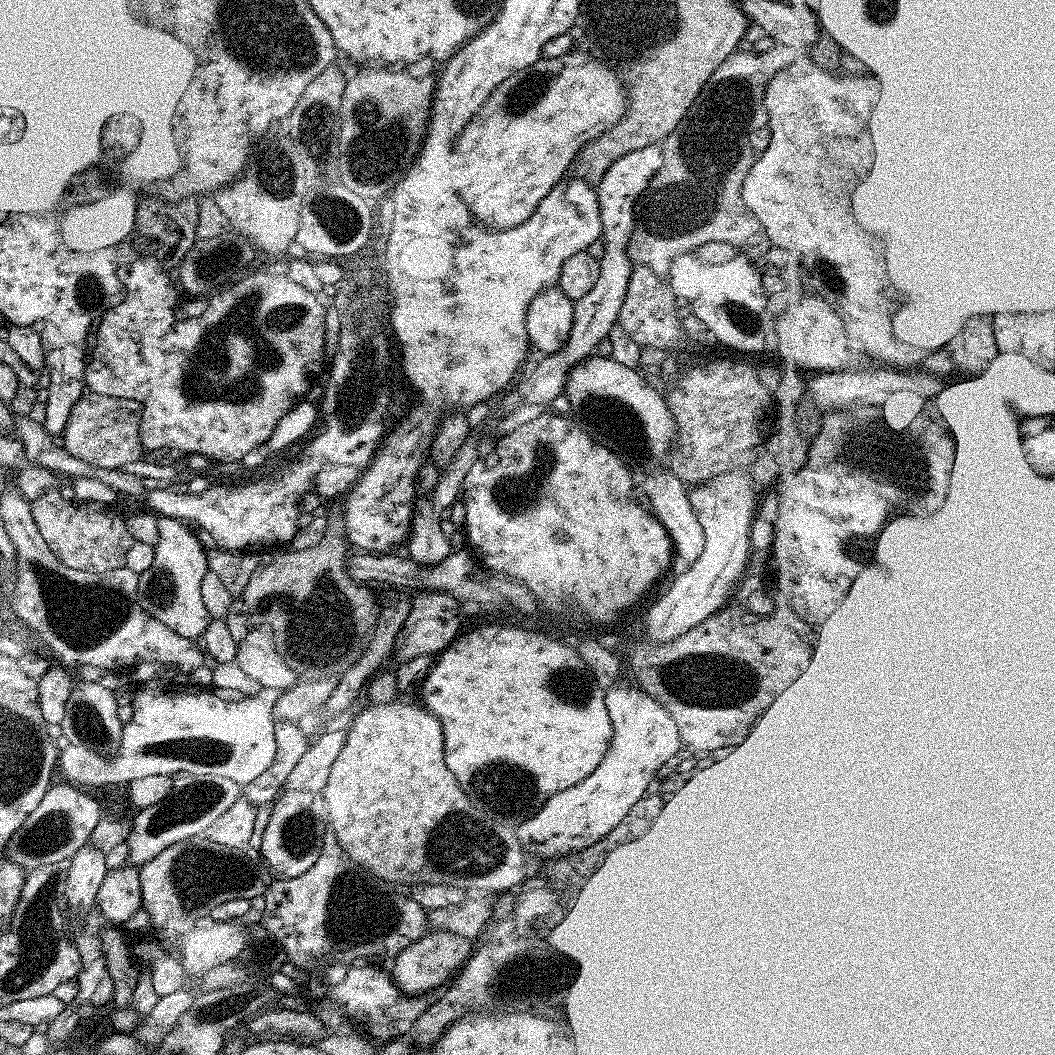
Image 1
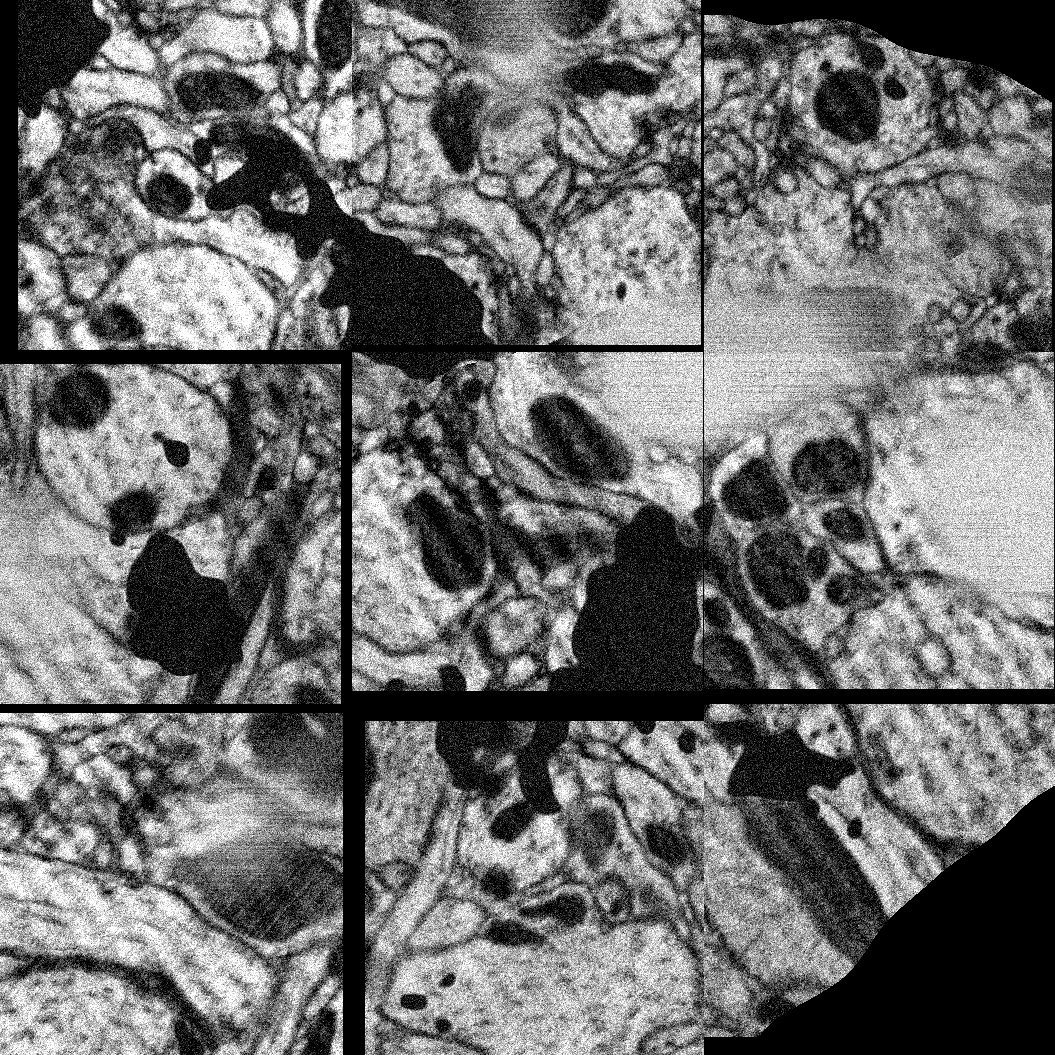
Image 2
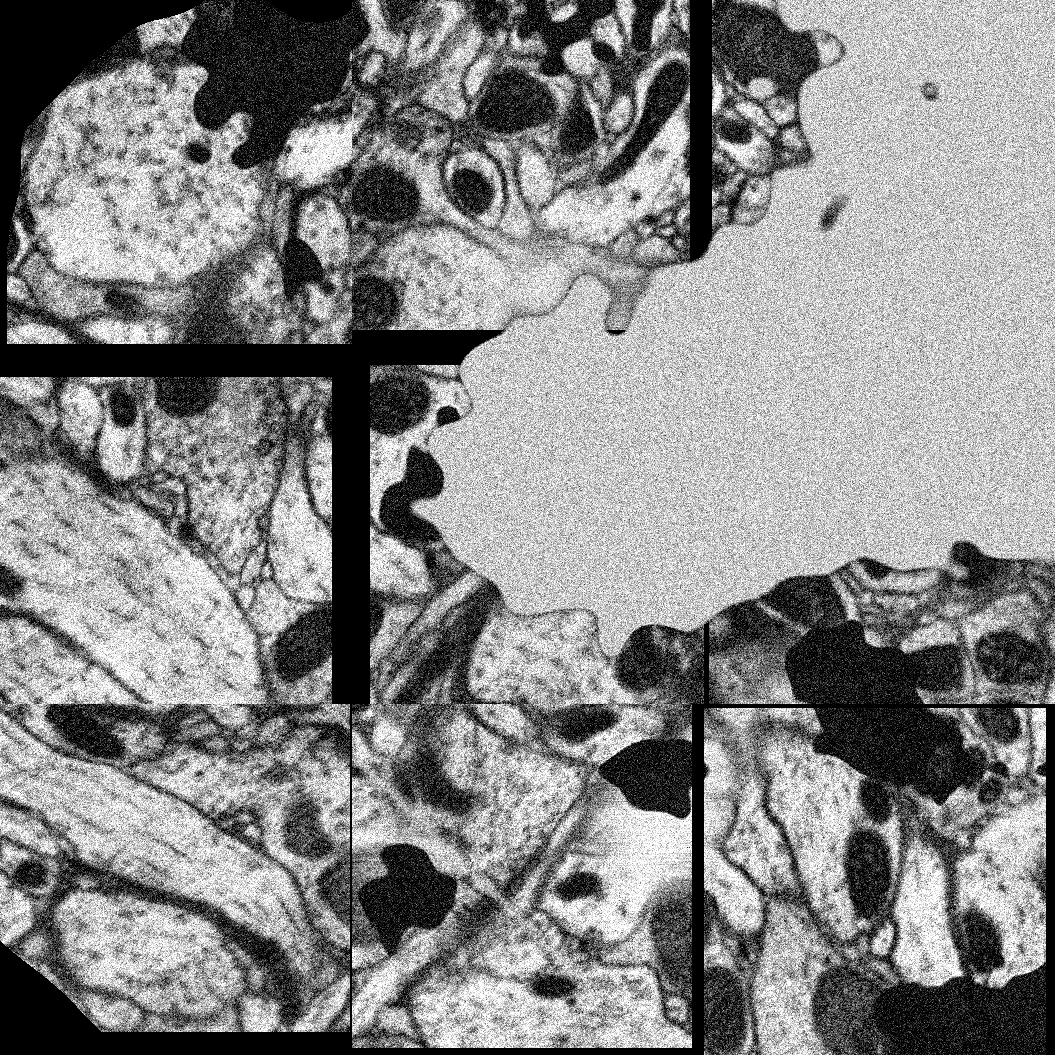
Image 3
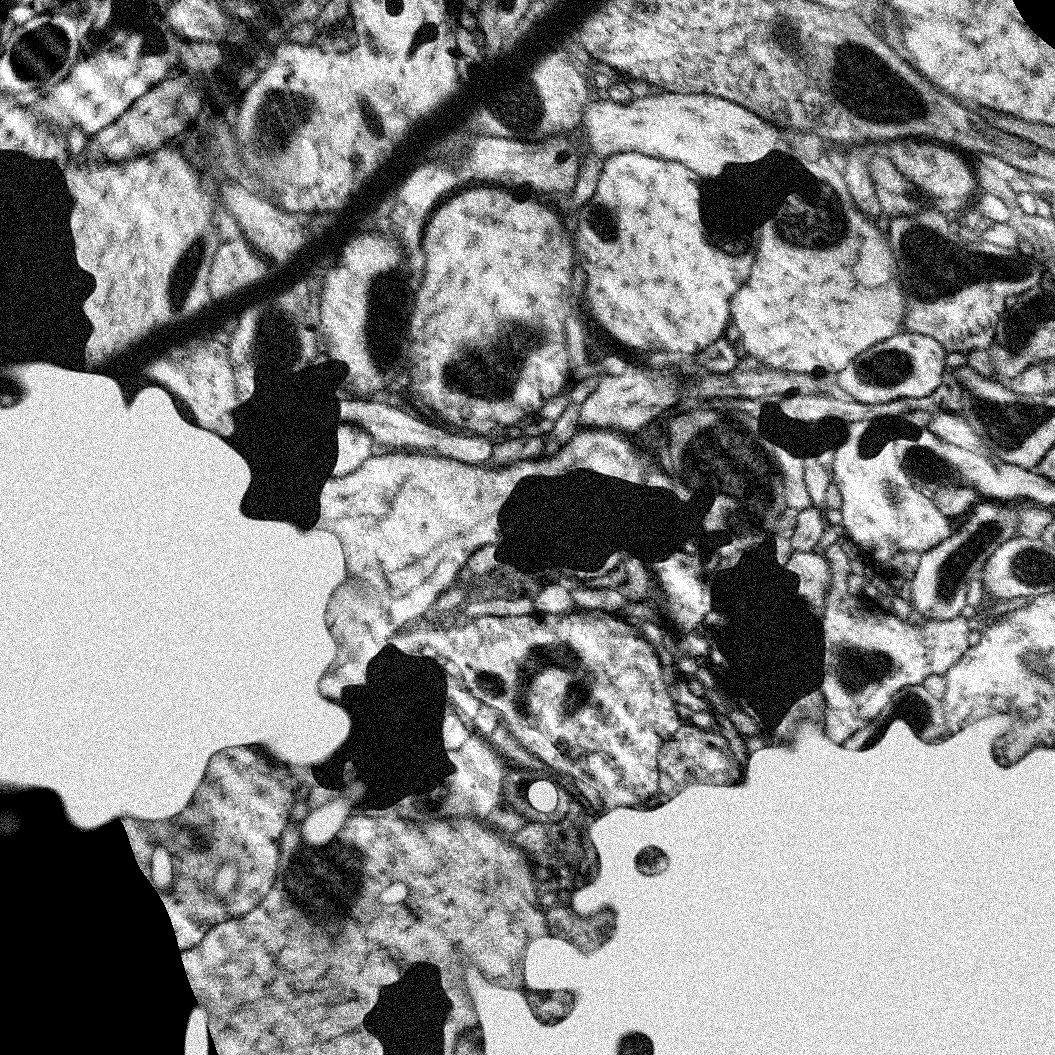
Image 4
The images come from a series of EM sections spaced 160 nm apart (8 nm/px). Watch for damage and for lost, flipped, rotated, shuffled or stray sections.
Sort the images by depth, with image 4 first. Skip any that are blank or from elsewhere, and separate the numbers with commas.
4, 1, 3, 2

